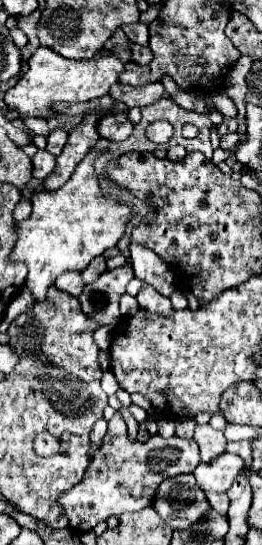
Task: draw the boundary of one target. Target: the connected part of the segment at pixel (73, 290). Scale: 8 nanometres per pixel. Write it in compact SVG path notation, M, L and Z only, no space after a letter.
M63 273L57 281L55 281L55 287L59 289L59 291L65 291L65 293L69 293L69 295L73 295L73 297L79 297L79 293L83 291L83 287L85 287L85 283L83 283L83 279L79 277L79 273Z

